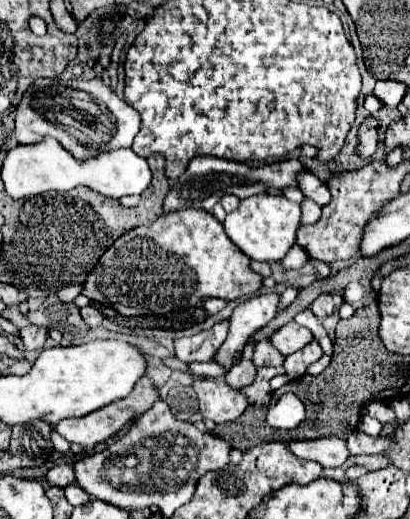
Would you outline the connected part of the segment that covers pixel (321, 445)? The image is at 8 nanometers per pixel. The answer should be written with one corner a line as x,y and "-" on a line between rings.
327,436
327,438
317,438
317,440
291,440
287,442
289,450
303,460
315,460
323,468
339,468
345,464
349,458
347,442
337,438
337,436

